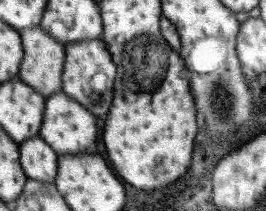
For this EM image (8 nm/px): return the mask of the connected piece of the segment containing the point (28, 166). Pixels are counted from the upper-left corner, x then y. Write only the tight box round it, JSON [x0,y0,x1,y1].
[18,135,56,182]

